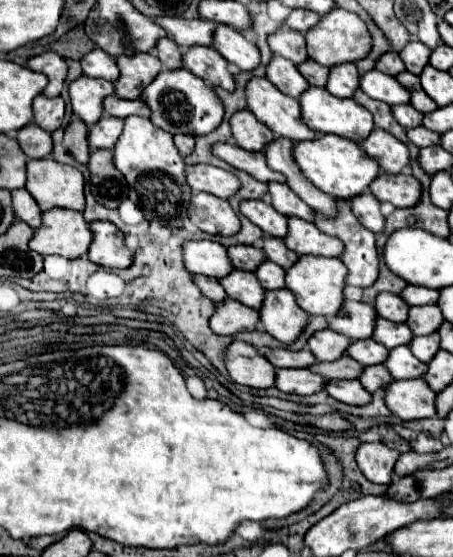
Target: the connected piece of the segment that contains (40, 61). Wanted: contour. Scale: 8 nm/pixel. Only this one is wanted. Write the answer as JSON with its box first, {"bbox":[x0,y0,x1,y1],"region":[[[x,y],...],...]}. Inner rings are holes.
{"bbox":[29,51,67,97],"region":[[[47,51],[47,53],[41,53],[37,57],[31,57],[29,59],[29,69],[45,73],[49,77],[49,85],[45,87],[43,95],[47,95],[47,97],[61,95],[63,83],[67,79],[67,61],[61,55]]]}

